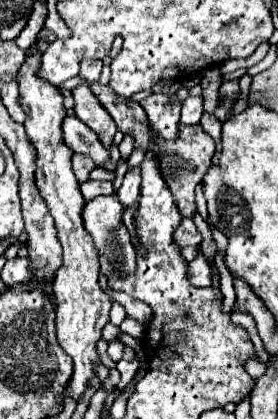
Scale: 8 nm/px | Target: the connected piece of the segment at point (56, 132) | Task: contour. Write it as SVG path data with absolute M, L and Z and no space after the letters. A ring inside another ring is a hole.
M35 45L31 47L31 55L25 59L21 71L19 71L19 95L21 95L21 107L27 113L25 131L31 139L31 143L37 149L37 187L41 191L41 197L45 199L49 213L55 219L57 239L63 247L63 263L55 273L55 299L57 299L57 339L61 349L73 359L73 379L69 381L69 387L65 391L65 397L71 395L79 399L85 389L89 387L89 379L95 375L93 367L99 363L95 345L101 339L101 329L105 323L109 323L109 309L111 299L101 291L99 287L99 253L93 245L93 239L83 227L83 205L85 199L81 195L79 183L71 169L71 155L73 151L63 141L61 123L65 117L63 107L63 95L57 91L55 85L49 85L41 77L37 77L39 59L41 53L35 51Z

